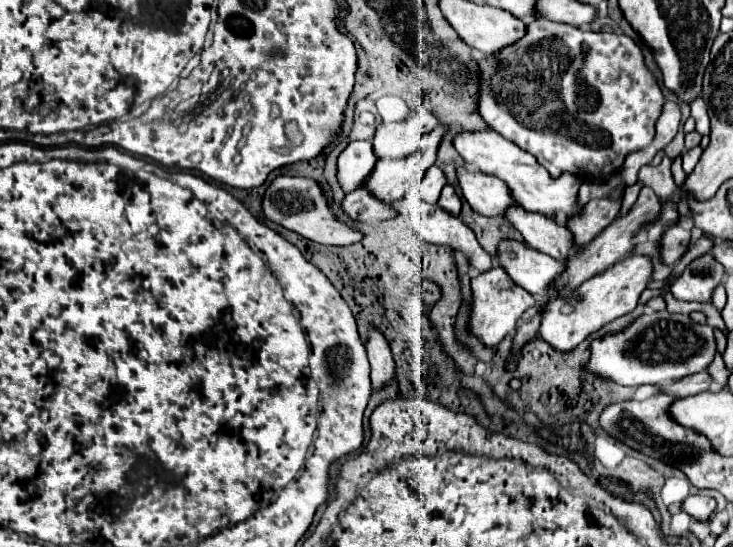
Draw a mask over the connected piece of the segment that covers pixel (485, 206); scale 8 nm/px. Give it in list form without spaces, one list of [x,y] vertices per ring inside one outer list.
[[[458,167],[458,179],[470,207],[484,217],[504,217],[510,207],[518,205],[506,183],[492,175]]]

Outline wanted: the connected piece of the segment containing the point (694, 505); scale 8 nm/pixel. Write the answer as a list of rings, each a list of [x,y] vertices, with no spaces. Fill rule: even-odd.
[[[690,495],[684,503],[682,503],[682,511],[690,513],[692,517],[696,517],[698,521],[708,521],[710,515],[714,513],[716,501],[714,497],[706,497],[706,495]]]

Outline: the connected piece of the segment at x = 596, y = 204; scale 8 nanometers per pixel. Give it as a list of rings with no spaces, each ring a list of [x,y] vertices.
[[[622,197],[618,199],[592,199],[584,205],[584,215],[566,223],[572,233],[576,233],[576,243],[592,241],[600,231],[604,231],[620,213]]]

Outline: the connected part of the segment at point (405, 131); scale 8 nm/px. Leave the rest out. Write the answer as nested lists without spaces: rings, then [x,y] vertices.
[[[418,107],[404,121],[382,123],[374,135],[374,151],[378,159],[398,159],[416,153],[420,135],[432,131],[436,125],[436,115],[424,107]]]

